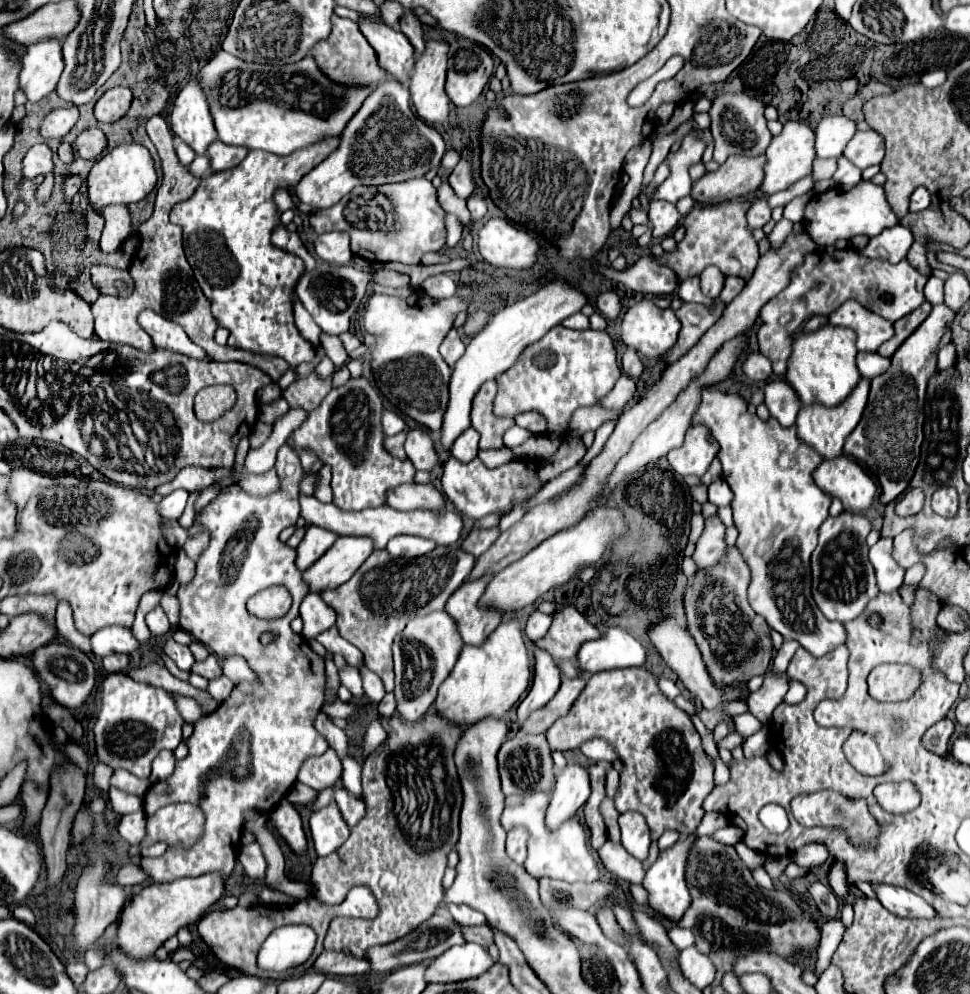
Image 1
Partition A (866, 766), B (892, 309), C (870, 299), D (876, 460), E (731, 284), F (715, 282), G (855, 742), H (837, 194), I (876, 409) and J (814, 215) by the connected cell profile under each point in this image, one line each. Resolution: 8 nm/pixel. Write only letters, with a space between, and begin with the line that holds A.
A G
B C
D I
E
F
H J

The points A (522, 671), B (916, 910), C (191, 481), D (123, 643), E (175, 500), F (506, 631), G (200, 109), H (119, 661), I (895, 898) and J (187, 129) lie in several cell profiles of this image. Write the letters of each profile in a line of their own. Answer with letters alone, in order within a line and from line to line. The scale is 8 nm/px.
A F
B I
C
D
E
G J
H

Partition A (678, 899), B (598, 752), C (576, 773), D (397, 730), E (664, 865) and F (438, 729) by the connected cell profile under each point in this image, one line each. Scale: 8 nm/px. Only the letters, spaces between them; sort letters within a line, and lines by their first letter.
A E
B
C
D F

